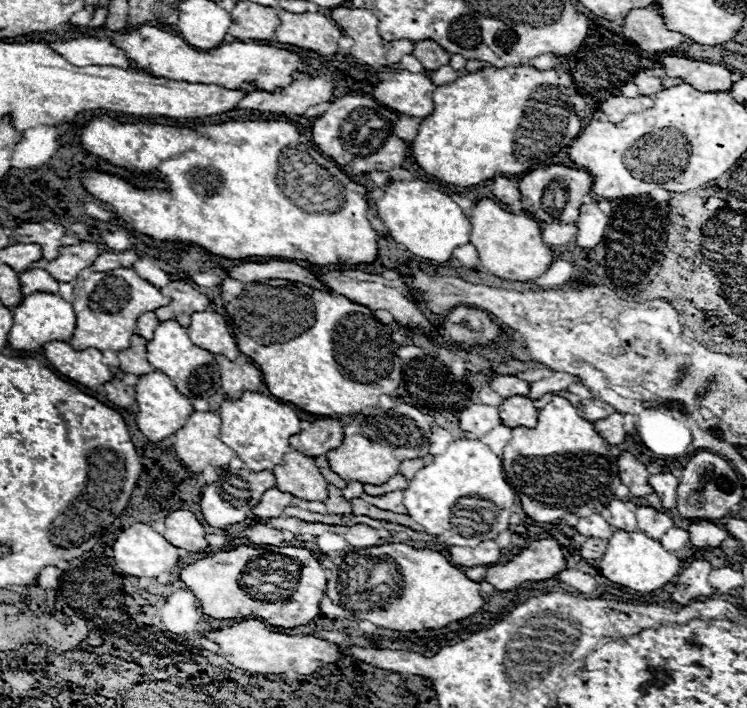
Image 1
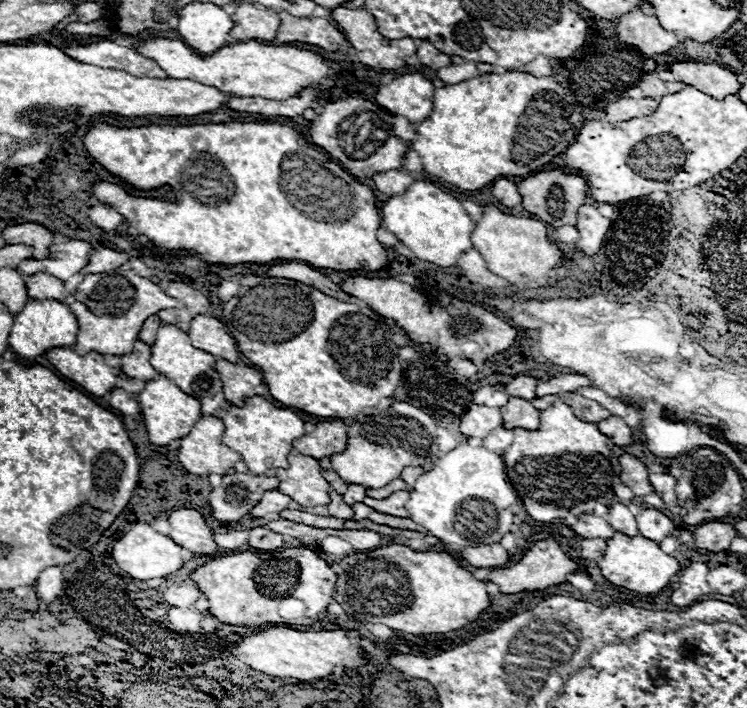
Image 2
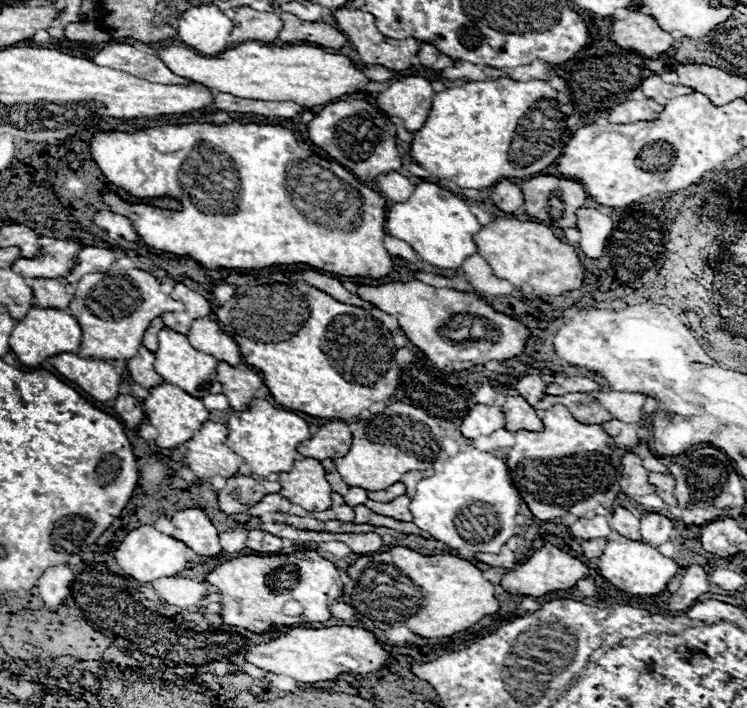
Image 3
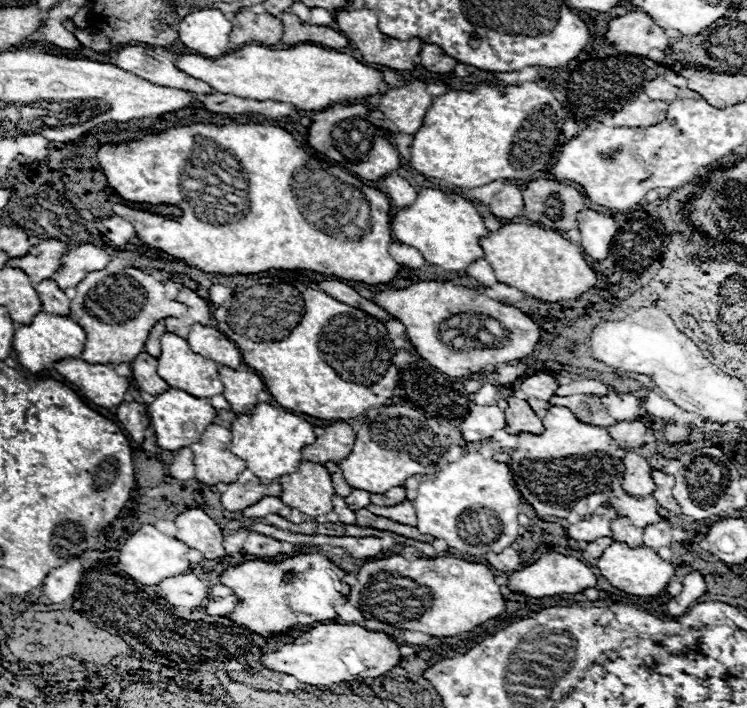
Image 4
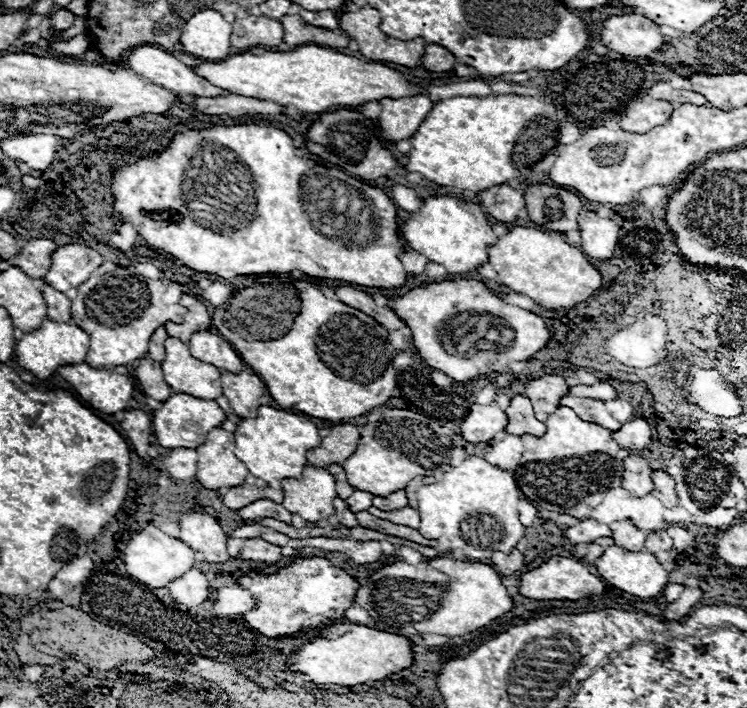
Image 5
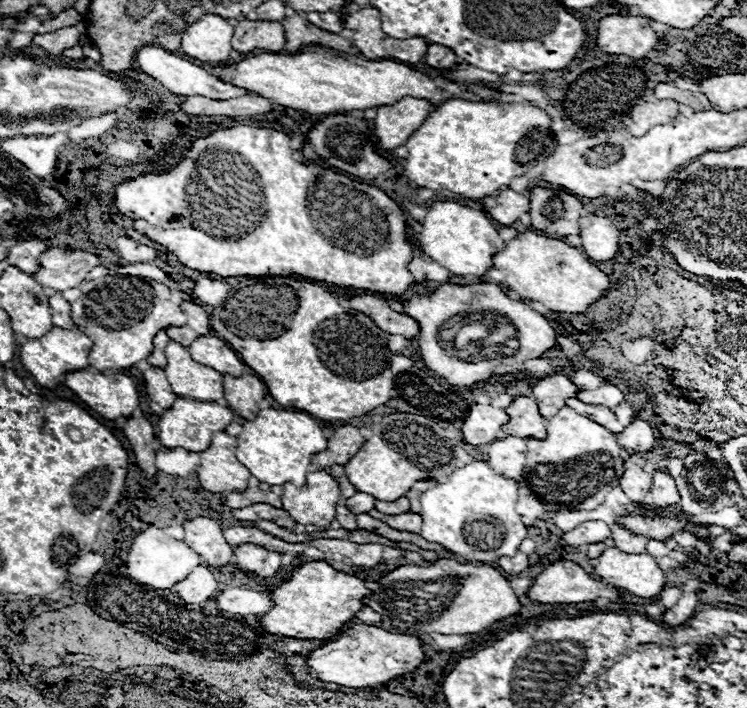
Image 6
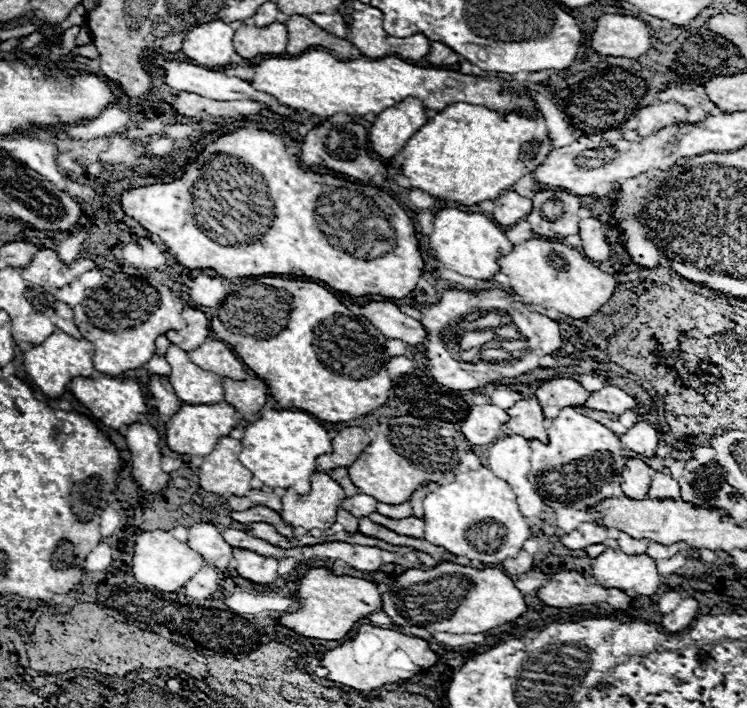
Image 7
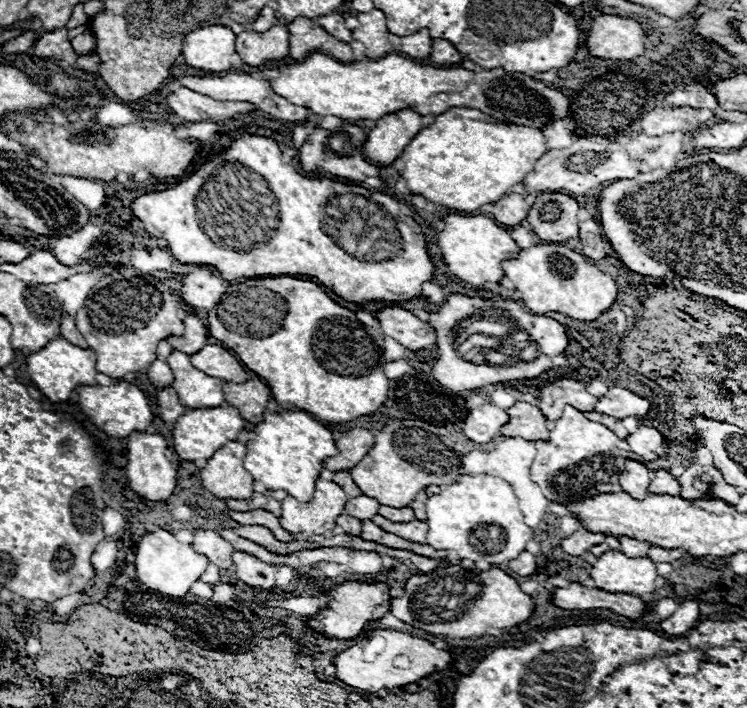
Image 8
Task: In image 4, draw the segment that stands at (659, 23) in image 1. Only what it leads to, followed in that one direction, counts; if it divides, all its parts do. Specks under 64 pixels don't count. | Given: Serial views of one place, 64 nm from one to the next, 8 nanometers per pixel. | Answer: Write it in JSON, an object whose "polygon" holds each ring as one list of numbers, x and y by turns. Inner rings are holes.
{"polygon":[[628,12,626,16,608,22,606,40,620,52,648,56,650,50,664,50,670,46,666,32,644,12]]}

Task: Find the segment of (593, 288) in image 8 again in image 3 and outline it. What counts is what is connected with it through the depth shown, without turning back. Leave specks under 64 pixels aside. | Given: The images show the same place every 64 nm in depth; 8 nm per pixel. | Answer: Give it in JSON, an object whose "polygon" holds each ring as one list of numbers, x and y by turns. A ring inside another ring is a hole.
{"polygon":[[494,216,490,224,482,226,480,232,476,232,474,244,478,248,478,254,490,264,492,272,498,278,508,280,516,288,528,284,536,294,560,296,562,292,580,288,586,276,574,248,562,244,554,232,540,222]]}

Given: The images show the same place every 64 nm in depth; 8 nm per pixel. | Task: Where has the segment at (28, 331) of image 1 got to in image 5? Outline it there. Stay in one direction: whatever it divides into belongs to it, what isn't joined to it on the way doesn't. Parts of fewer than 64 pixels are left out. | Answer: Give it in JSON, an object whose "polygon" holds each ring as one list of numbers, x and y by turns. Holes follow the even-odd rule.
{"polygon":[[46,318,38,330,26,332,16,342,14,354,16,354,18,364,22,368,30,370,40,380,46,380,48,376,52,376,52,372,58,370,58,366,84,362,84,356,88,352,88,344,90,344,88,334,82,328,78,328,76,324,64,324,64,322,54,322,54,320]]}

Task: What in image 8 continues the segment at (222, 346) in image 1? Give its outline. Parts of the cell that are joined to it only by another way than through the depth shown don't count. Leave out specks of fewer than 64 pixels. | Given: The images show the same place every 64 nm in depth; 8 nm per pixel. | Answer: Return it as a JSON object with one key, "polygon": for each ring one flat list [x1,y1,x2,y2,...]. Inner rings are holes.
{"polygon":[[206,344,200,352,192,354,190,360,198,370,220,380,230,380,240,384,250,378,246,370,240,366,240,362,226,348,218,344]]}

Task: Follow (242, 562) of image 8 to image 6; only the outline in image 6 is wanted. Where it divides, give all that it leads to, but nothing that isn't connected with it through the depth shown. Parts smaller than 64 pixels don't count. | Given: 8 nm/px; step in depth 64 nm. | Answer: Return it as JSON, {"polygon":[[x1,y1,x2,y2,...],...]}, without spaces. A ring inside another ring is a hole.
{"polygon":[[240,544,234,550,234,558,240,568,250,570,262,578,274,576,274,572,280,568,280,552,256,544]]}

